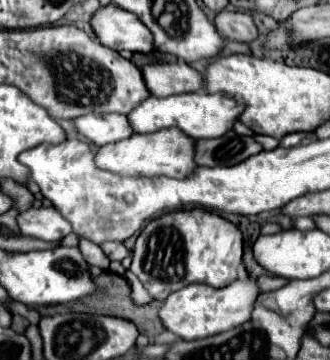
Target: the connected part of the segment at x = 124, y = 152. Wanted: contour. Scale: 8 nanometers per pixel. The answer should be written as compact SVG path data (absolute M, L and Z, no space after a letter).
M165 128L151 134L133 134L127 140L103 146L95 154L95 164L101 166L103 170L109 170L121 176L189 178L189 174L197 168L197 164L193 162L193 142L195 140L189 138L185 132L181 132L179 128Z

